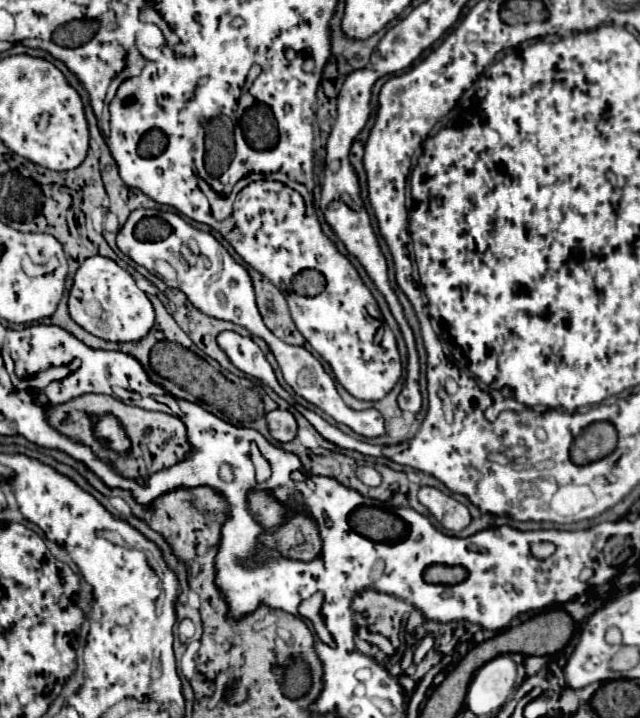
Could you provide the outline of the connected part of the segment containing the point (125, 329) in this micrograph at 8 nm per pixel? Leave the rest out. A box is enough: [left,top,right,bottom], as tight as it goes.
[68,256,155,342]

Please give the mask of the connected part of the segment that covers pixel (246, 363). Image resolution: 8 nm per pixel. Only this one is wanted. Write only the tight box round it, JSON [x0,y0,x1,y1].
[217,332,293,404]

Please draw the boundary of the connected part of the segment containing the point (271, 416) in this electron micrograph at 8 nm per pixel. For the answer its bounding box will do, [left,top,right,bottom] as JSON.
[267,410,297,442]

